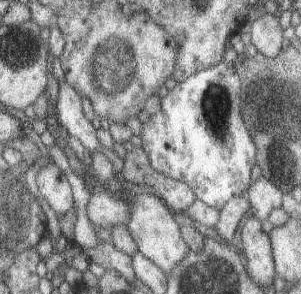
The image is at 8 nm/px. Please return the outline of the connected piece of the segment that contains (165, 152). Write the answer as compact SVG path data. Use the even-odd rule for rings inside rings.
M221 60L217 66L207 68L169 90L161 100L161 112L151 116L147 124L141 124L141 144L143 148L137 146L127 154L125 166L119 174L125 176L125 182L129 180L137 184L145 180L155 188L157 196L171 208L171 212L183 212L195 200L203 200L221 212L227 200L233 196L245 196L253 186L251 168L257 164L257 144L241 118L241 76L233 62ZM141 152L145 152L149 160L141 162Z

